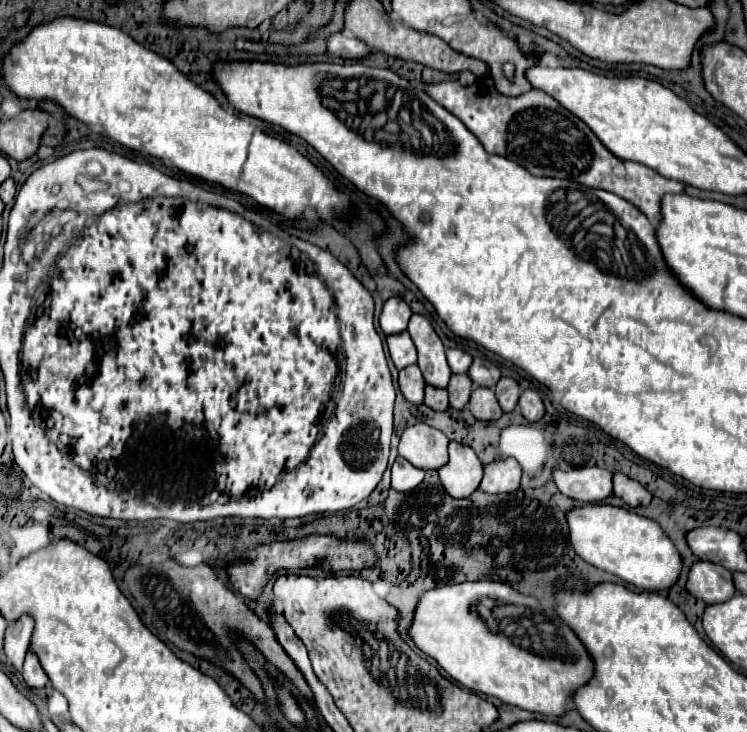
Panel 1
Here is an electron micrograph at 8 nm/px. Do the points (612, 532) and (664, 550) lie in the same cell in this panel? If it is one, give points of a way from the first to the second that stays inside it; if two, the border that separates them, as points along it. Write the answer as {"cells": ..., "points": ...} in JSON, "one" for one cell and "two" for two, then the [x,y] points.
{"cells":"one","points":[[636,546]]}

